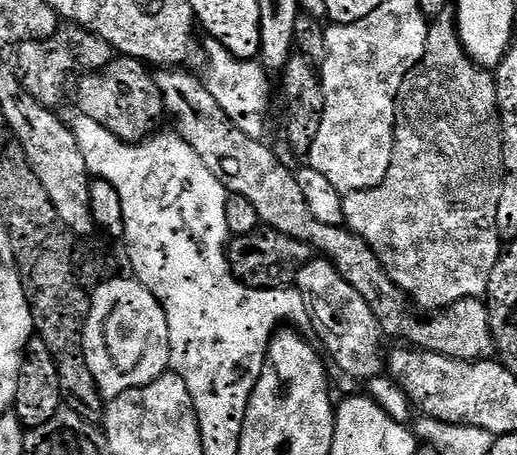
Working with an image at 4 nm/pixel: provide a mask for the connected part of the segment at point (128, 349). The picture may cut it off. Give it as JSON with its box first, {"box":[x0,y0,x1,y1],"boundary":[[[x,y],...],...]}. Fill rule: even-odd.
{"box":[84,277,170,400],"boundary":[[[113,277],[90,295],[88,320],[84,326],[84,356],[90,373],[94,373],[94,381],[98,385],[105,400],[117,399],[130,389],[138,389],[142,385],[150,385],[158,377],[162,377],[170,367],[170,329],[166,325],[166,313],[162,305],[143,287],[135,277],[120,279]]]}

